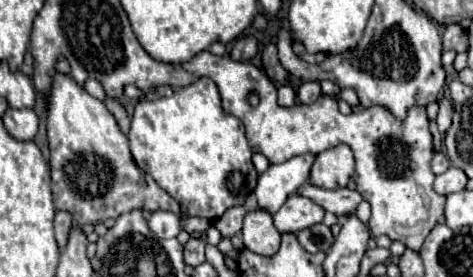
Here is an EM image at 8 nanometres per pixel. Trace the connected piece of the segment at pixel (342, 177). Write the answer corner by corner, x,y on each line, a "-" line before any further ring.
336,145
318,153
312,171
310,183
322,189
342,189
348,185
354,173
354,157
348,145

